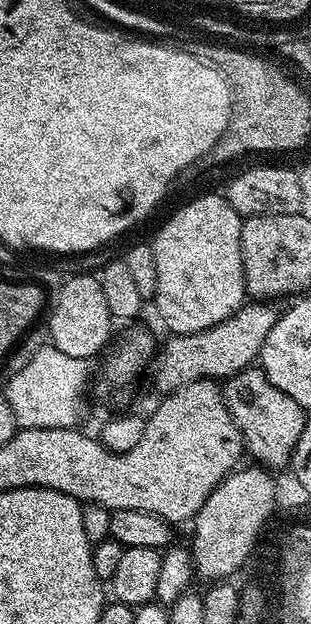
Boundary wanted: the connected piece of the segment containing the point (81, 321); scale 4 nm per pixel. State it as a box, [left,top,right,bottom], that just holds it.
[47,275,115,358]

